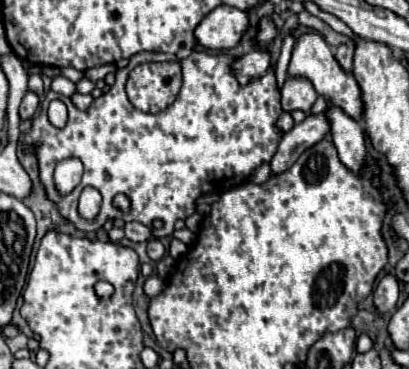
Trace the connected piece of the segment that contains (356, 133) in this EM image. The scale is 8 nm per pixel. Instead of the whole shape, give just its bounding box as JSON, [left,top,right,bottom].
[328,105,366,175]

